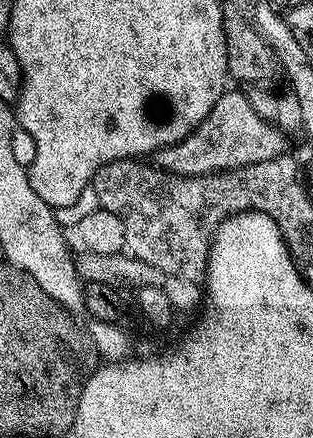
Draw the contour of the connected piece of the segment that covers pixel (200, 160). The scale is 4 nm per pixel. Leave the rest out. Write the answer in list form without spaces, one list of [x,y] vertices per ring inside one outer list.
[[[225,90],[219,101],[215,101],[215,109],[203,117],[203,121],[190,135],[156,152],[156,166],[170,175],[213,175],[217,171],[234,171],[237,167],[255,165],[259,161],[286,154],[286,132],[270,120],[263,119],[254,100],[248,99],[241,91],[244,90]]]

